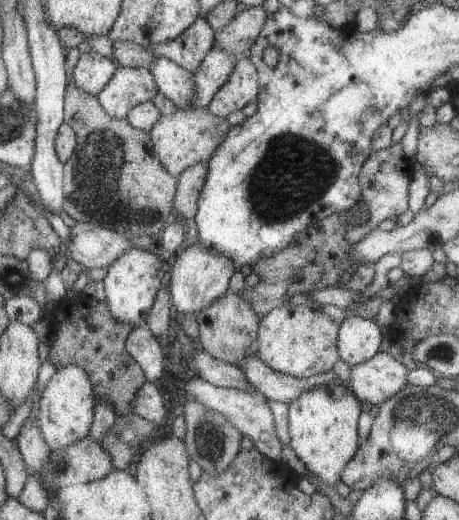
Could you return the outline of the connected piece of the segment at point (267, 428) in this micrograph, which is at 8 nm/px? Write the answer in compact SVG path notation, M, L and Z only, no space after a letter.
M191 378L187 382L180 382L179 395L184 399L195 398L207 409L223 414L238 430L239 433L252 440L252 447L260 451L266 459L278 462L281 458L281 443L275 437L273 418L267 407L267 399L257 391L253 393L247 390L236 390L233 388L216 388L201 378Z

